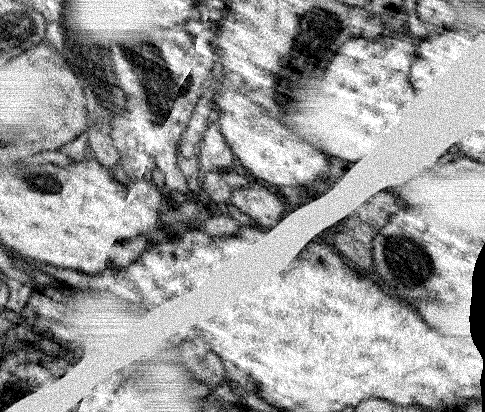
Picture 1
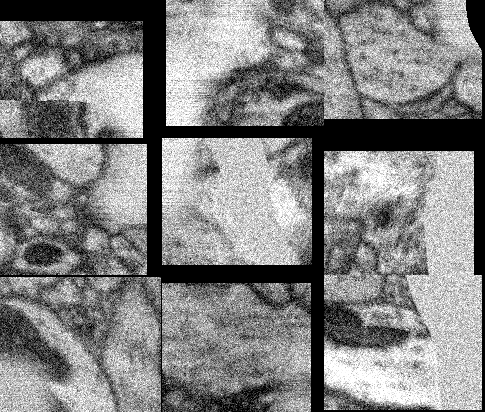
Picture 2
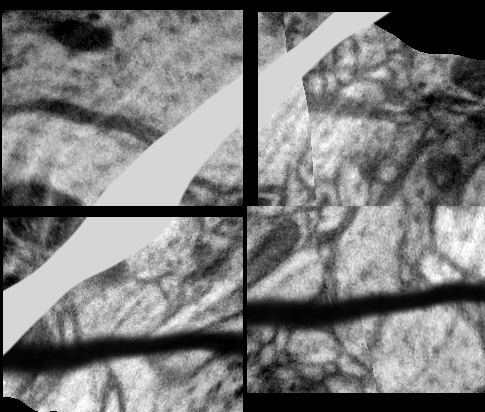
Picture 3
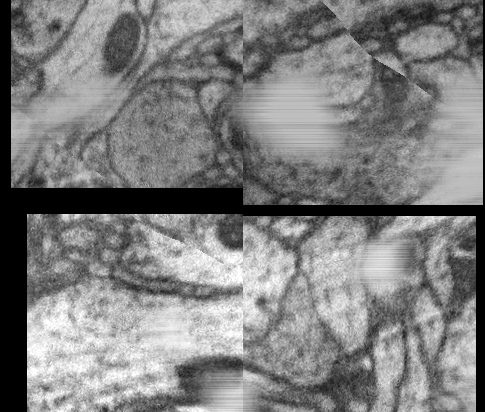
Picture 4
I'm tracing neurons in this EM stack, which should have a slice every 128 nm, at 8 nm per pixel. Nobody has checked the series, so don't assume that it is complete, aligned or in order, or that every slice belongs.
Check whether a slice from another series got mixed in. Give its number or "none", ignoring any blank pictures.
none

